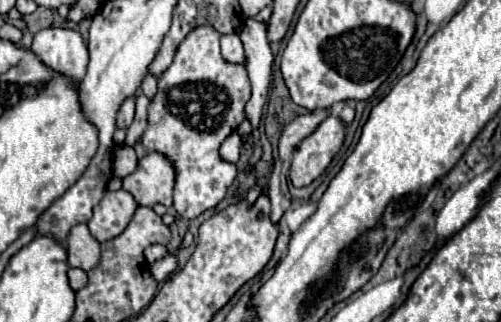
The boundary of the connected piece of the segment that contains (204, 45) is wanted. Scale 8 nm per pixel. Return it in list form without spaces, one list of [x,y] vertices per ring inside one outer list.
[[[206,25],[196,27],[180,43],[172,65],[158,79],[158,93],[150,101],[148,129],[142,145],[162,153],[176,169],[174,209],[194,219],[214,209],[236,179],[236,165],[220,157],[220,143],[246,119],[244,105],[250,97],[250,81],[244,65],[226,63],[220,55],[220,33]]]

